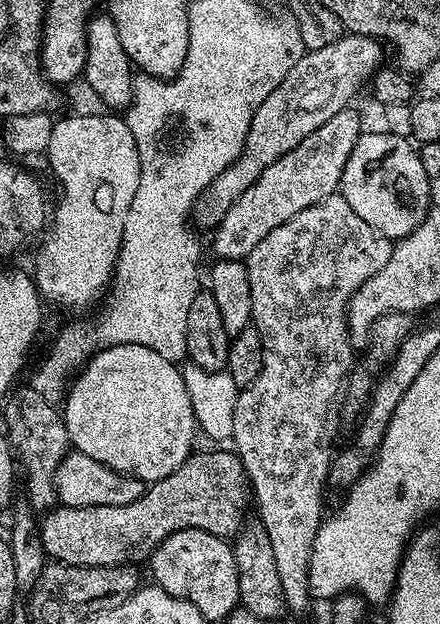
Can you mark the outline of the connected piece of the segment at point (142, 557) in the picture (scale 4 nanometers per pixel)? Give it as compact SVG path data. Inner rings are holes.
M228 450L193 452L170 476L151 483L140 497L121 506L66 506L57 505L39 519L40 539L45 555L53 563L78 566L122 566L139 564L151 558L154 548L179 530L198 528L225 540L239 534L246 521L244 505L250 502L250 479L240 463L240 455Z

